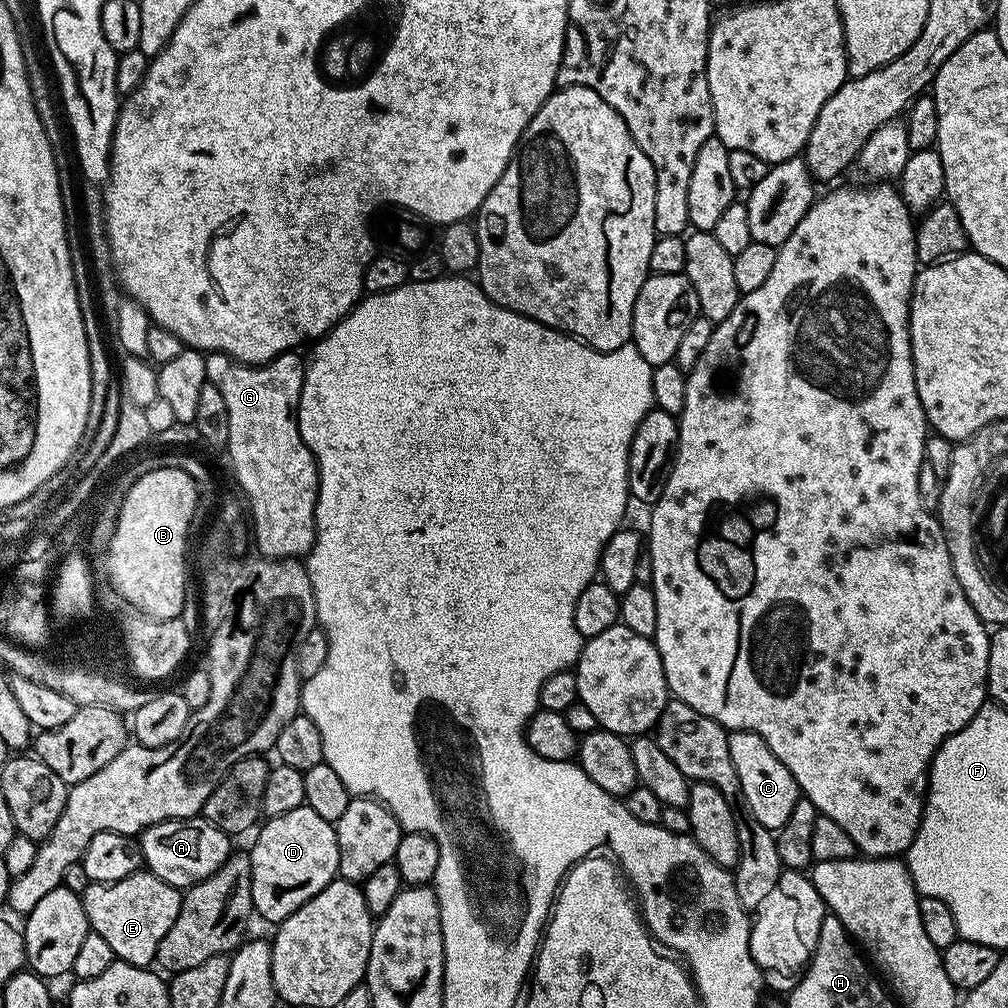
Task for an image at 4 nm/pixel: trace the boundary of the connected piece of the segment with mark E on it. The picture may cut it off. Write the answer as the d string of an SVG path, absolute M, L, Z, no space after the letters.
M141 870L113 884L89 883L82 899L89 929L102 934L113 957L146 968L155 961L158 946L162 938L166 938L166 930L170 930L174 918L178 918L182 892L162 882L162 878L153 872Z

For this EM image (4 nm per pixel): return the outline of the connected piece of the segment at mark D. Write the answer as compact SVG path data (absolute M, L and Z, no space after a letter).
M307 806L265 819L255 836L250 855L252 907L257 917L273 922L284 920L337 879L340 859L333 821L314 814Z

